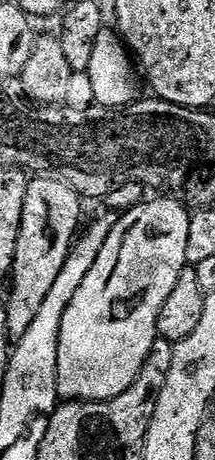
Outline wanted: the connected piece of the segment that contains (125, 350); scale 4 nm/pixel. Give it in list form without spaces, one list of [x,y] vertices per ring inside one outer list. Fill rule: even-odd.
[[[156,198],[160,200],[145,199],[136,208],[127,209],[117,219],[115,226],[110,230],[106,238],[106,246],[102,246],[102,254],[98,254],[98,262],[90,266],[90,274],[82,281],[82,286],[74,294],[70,302],[70,310],[62,318],[62,330],[60,331],[60,345],[58,346],[58,394],[60,400],[113,400],[115,396],[121,396],[125,390],[136,380],[136,375],[144,368],[148,361],[150,350],[158,338],[156,327],[158,326],[158,314],[162,314],[162,306],[166,306],[166,298],[170,298],[170,290],[178,282],[182,270],[188,264],[186,258],[186,237],[190,234],[190,212],[185,205],[175,198]]]

